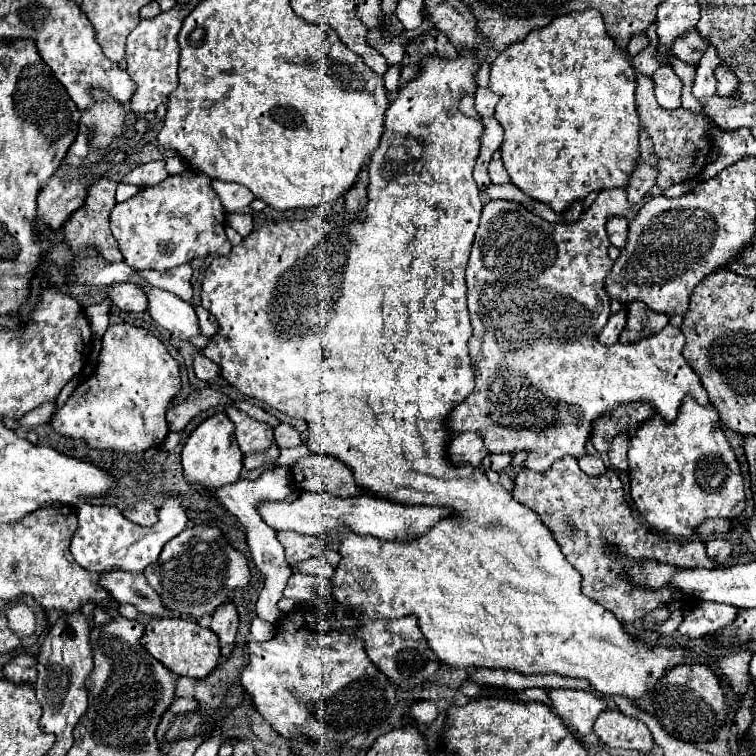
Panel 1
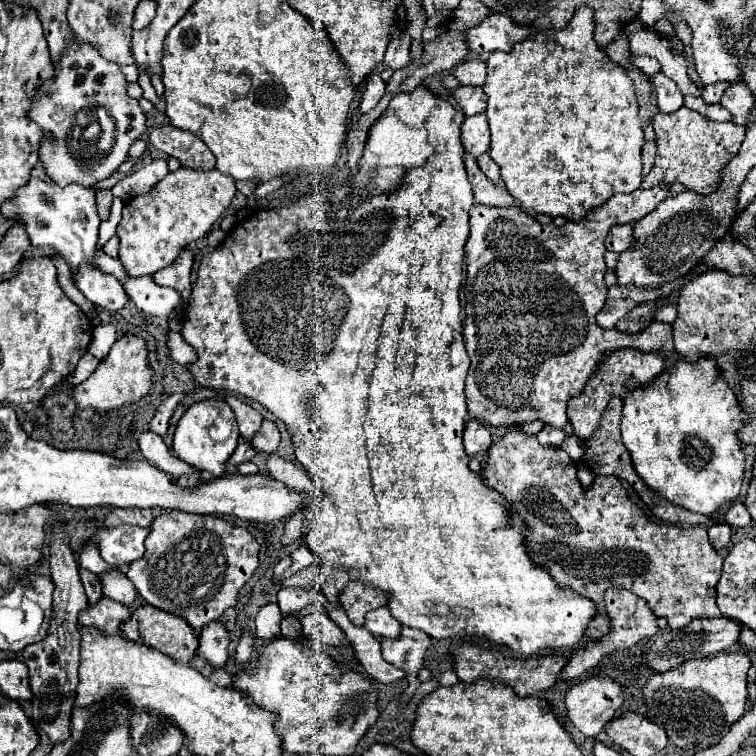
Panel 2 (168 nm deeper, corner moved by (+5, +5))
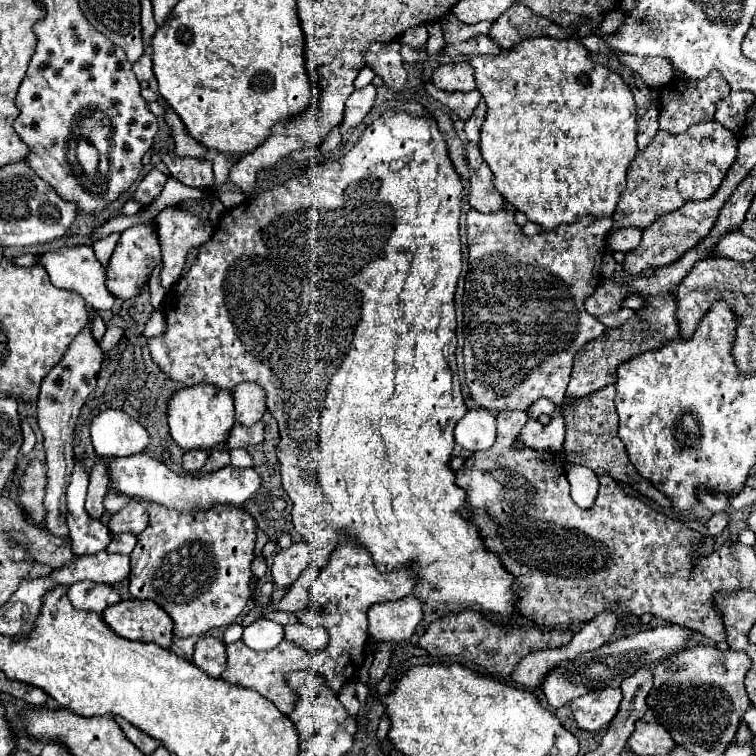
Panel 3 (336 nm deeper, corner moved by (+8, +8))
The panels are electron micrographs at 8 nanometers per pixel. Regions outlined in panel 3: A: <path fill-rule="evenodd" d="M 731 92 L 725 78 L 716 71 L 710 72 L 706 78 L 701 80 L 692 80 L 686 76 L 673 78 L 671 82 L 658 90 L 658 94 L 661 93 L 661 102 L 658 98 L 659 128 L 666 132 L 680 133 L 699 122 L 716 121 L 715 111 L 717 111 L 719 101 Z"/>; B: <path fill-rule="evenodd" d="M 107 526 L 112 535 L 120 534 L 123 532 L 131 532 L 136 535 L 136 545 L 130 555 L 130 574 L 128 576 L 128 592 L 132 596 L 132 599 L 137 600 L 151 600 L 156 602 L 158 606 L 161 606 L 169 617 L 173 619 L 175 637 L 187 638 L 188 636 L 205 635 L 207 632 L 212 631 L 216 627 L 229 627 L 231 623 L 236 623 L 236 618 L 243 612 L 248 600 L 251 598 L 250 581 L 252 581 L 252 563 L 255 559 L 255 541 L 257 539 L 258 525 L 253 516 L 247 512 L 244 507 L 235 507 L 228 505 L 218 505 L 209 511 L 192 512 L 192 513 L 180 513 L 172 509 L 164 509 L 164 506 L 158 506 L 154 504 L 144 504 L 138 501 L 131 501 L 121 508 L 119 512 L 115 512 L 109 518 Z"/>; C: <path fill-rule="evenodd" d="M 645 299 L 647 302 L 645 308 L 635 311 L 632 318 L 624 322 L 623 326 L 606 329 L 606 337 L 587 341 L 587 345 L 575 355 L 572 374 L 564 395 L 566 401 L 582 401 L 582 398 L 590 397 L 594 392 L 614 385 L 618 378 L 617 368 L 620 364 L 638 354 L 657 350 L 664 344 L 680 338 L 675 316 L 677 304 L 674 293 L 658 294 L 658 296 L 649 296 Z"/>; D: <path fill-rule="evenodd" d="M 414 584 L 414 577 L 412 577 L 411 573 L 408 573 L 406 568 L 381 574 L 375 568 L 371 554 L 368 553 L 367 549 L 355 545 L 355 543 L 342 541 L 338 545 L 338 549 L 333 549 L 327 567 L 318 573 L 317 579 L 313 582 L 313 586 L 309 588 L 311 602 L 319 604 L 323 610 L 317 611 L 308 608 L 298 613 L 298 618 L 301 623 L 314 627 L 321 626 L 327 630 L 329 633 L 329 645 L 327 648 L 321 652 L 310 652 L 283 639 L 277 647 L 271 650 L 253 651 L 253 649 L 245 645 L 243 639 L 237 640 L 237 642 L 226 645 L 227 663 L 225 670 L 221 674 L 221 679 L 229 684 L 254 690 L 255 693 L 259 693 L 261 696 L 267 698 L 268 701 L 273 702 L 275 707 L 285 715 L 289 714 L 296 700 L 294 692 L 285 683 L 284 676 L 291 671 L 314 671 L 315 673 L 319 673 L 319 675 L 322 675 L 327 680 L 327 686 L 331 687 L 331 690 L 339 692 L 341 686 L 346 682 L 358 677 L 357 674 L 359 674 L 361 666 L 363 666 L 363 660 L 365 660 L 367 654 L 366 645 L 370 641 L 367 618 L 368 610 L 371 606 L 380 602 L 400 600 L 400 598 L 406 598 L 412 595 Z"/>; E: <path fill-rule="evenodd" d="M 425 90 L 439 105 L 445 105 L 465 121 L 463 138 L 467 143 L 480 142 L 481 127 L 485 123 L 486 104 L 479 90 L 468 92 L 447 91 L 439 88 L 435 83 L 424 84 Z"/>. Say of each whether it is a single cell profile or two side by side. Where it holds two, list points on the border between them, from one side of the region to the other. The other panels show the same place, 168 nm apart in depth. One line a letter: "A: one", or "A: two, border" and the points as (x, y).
A: one
B: two, border (147, 504), (147, 525), (136, 535)
C: one
D: one
E: two, border (483, 101), (471, 112), (466, 121)

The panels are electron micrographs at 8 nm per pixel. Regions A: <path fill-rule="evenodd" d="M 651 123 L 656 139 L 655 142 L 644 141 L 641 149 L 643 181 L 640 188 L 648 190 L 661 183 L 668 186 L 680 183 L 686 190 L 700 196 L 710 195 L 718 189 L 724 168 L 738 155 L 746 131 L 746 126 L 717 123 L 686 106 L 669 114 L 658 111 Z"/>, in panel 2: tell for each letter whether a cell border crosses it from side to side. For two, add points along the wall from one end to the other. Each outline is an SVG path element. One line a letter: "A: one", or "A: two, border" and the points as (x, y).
A: two, border (655, 142), (654, 159), (651, 169), (645, 177)

